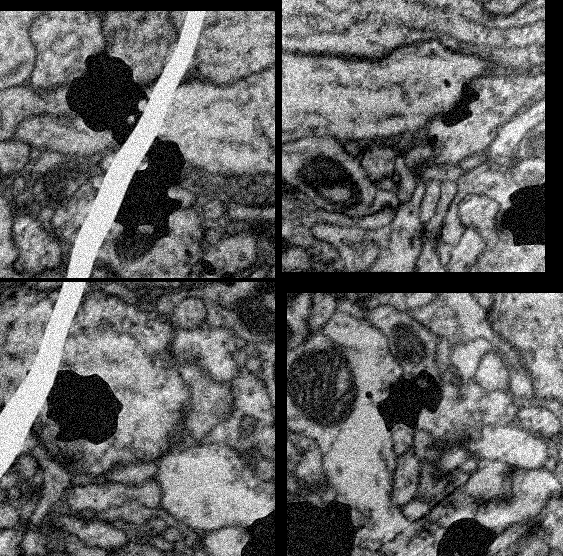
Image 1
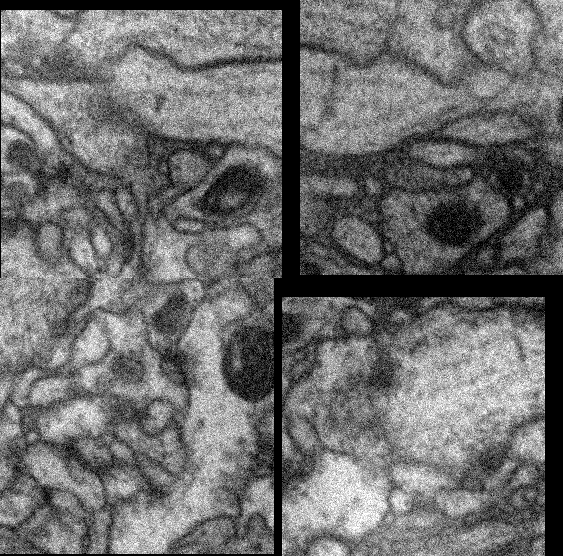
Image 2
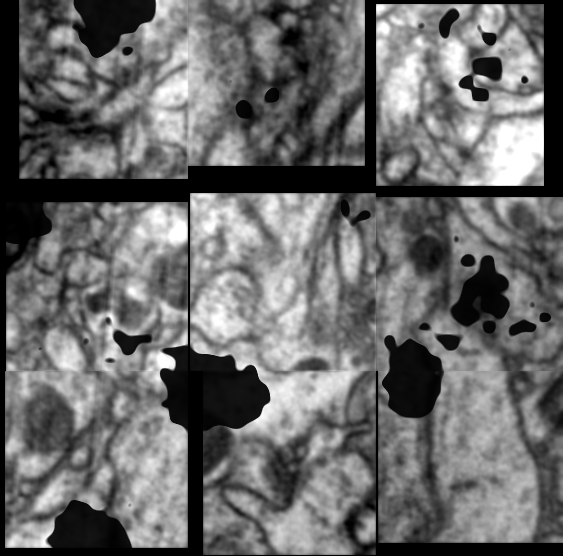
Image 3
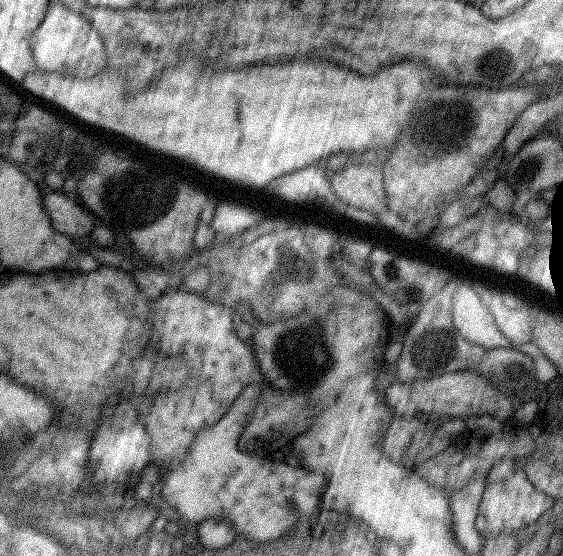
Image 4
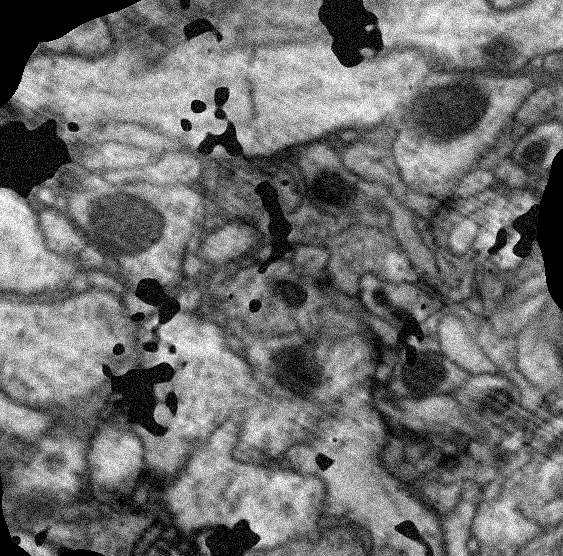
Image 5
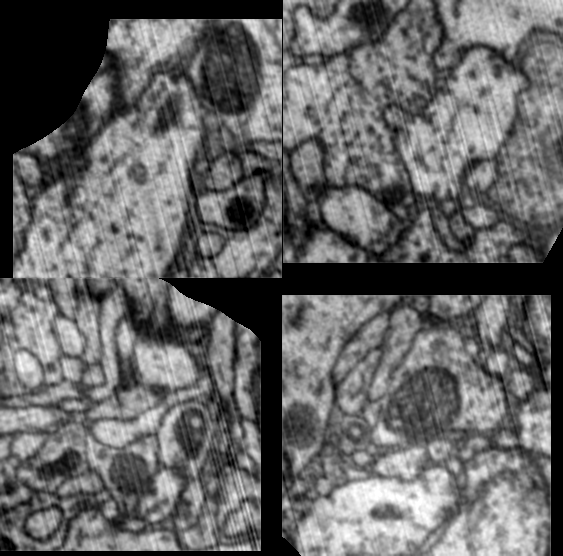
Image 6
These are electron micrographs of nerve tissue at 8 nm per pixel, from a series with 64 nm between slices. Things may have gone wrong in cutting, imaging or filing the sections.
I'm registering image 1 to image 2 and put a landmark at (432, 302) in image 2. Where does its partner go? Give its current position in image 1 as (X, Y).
(112, 293)

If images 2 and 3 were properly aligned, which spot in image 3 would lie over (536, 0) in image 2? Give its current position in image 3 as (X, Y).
(197, 339)

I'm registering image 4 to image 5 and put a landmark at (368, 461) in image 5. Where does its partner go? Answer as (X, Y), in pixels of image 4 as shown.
(373, 450)

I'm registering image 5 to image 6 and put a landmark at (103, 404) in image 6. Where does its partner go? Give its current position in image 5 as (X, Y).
(470, 314)

